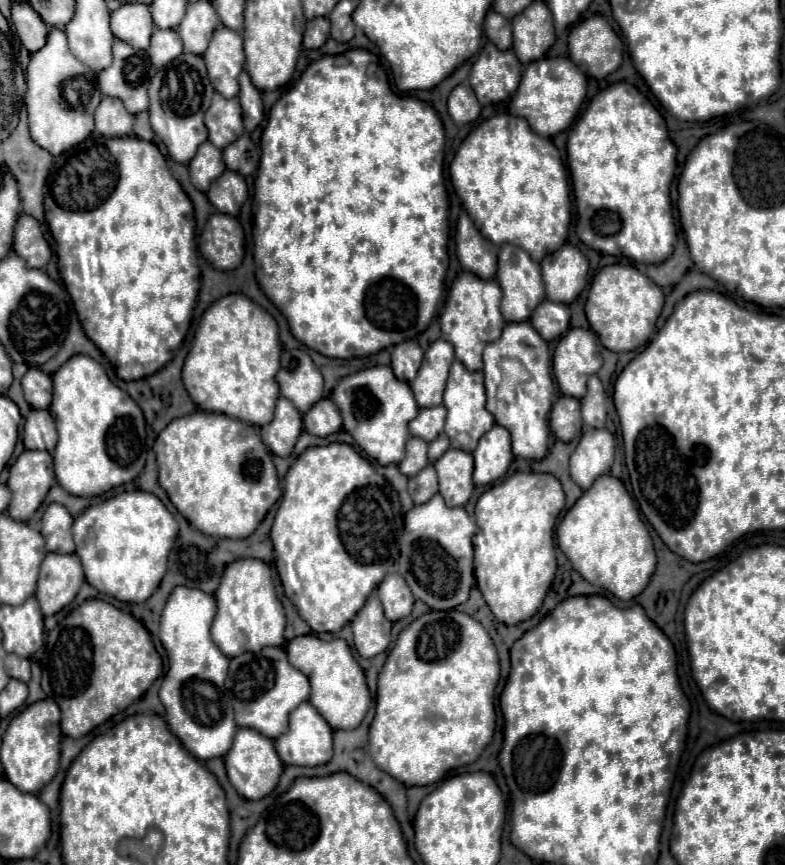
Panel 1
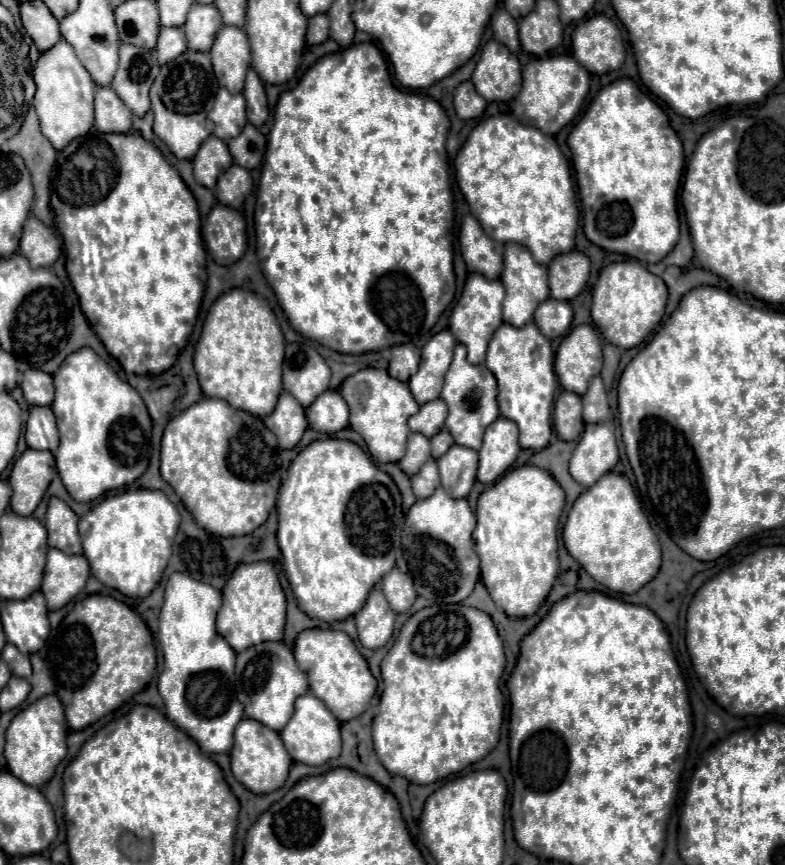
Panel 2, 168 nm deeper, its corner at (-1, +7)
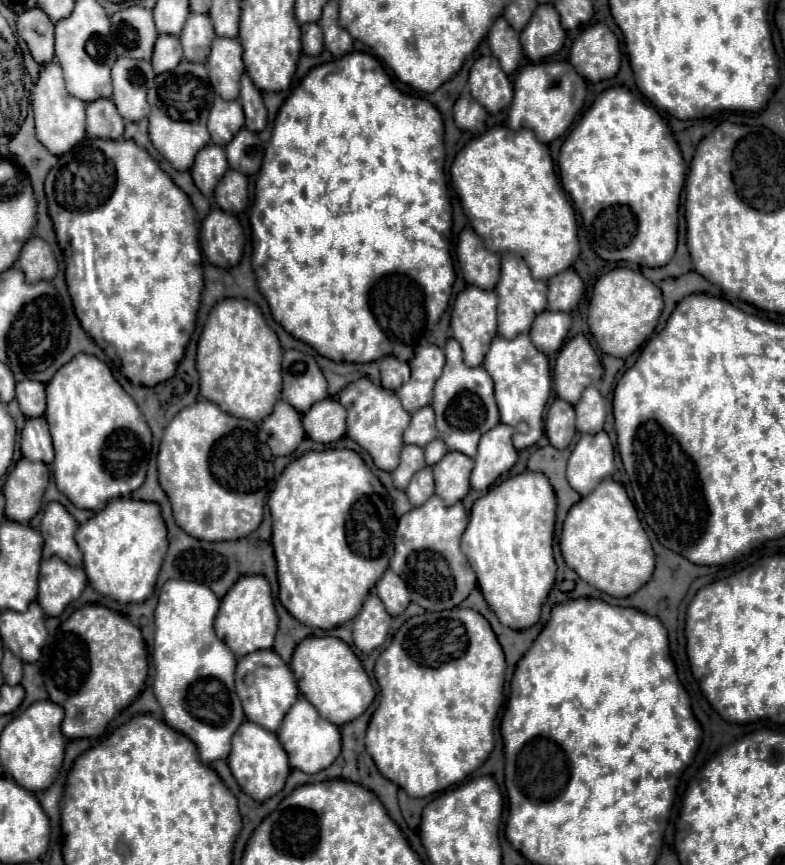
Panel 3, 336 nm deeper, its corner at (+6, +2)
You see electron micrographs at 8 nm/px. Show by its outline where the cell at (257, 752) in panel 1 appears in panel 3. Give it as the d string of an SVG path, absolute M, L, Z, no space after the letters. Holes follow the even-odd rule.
M245 720L237 728L237 734L233 734L231 754L227 760L229 760L229 768L231 768L237 784L243 788L245 794L249 794L257 802L263 802L263 800L275 796L279 790L283 790L285 780L291 772L287 754L285 754L281 742L277 742L277 736L249 720Z

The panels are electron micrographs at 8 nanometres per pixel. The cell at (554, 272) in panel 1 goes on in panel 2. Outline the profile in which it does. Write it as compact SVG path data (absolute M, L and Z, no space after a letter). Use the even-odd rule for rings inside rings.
M580 251L564 253L548 265L548 277L552 299L570 301L584 289L590 277L590 259Z

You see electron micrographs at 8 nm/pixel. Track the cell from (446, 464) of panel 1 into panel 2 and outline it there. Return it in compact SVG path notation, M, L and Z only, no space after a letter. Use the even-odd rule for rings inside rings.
M452 445L444 457L438 459L440 479L444 491L454 497L468 497L474 481L476 481L476 467L478 467L478 453L474 449Z

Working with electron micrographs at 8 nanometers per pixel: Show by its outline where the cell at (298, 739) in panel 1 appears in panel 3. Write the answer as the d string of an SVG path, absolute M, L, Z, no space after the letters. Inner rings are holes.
M303 696L289 708L289 714L285 714L285 722L281 722L281 728L277 730L277 738L283 744L283 750L289 754L291 768L297 768L307 774L315 774L331 766L341 752L339 728L327 718L321 718L315 706L307 702Z

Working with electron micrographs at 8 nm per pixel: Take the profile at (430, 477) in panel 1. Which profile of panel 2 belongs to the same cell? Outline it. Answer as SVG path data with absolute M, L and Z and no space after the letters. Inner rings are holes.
M430 459L430 461L426 461L424 469L420 469L420 473L416 473L416 477L412 477L412 489L418 499L426 499L434 493L434 489L438 485L440 485L438 467L436 467L436 461Z

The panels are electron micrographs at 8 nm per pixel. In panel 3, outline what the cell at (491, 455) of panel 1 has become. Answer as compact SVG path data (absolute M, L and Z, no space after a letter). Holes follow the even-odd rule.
M497 424L493 430L481 436L479 452L473 458L475 468L471 472L471 486L475 490L487 490L517 462L517 450L511 444L511 436L513 428L505 424Z

